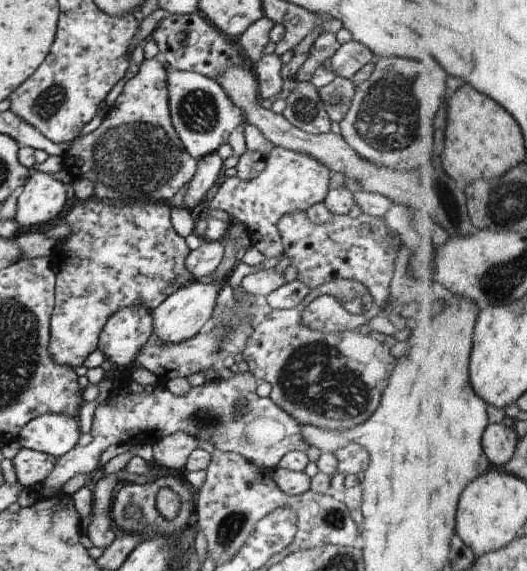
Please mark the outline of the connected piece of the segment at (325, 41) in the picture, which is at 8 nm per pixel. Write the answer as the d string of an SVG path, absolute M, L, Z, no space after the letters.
M326 31L320 34L311 45L306 61L298 69L294 79L298 82L310 82L314 71L320 66L327 65L340 45L334 33Z

